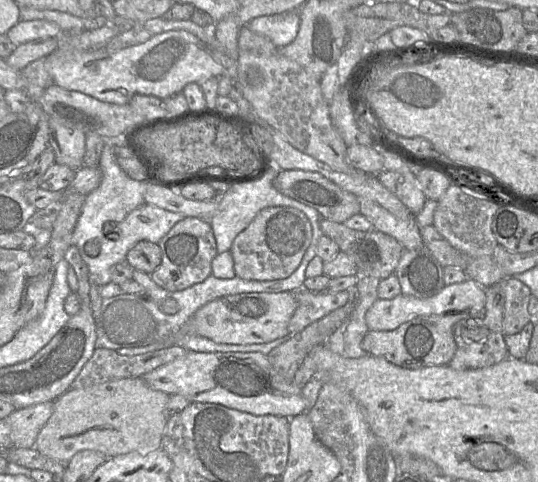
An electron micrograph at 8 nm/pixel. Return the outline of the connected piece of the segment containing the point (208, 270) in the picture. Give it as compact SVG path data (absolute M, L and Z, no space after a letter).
M185 217L176 223L158 242L162 258L158 268L150 276L167 291L181 291L203 282L212 275L212 261L217 253L217 243L208 220Z

